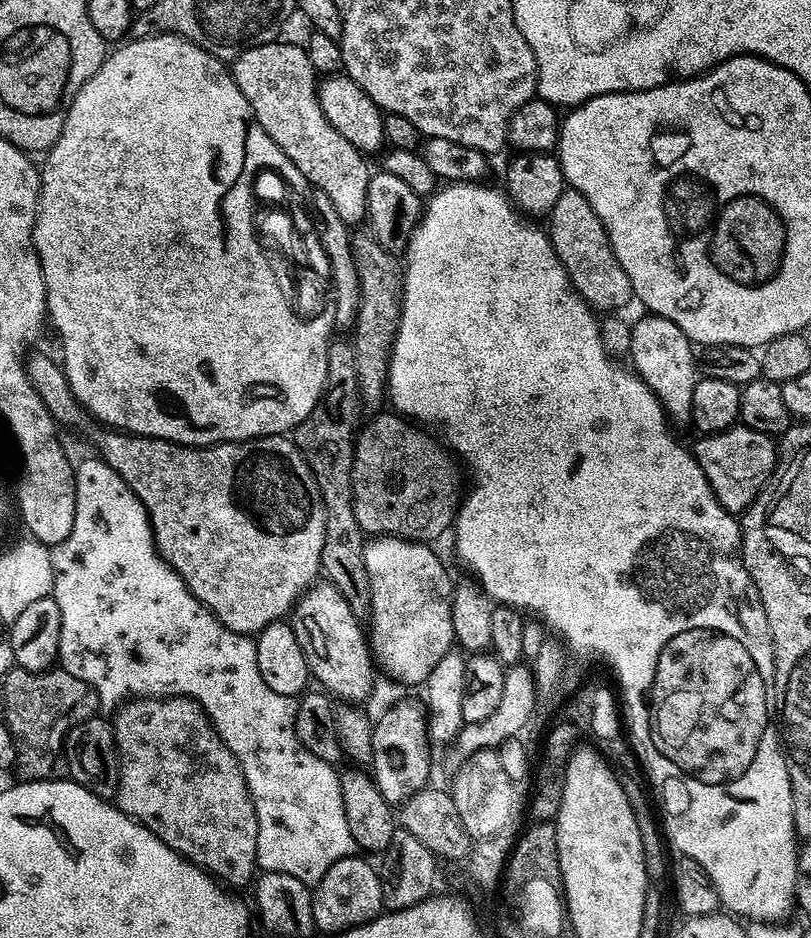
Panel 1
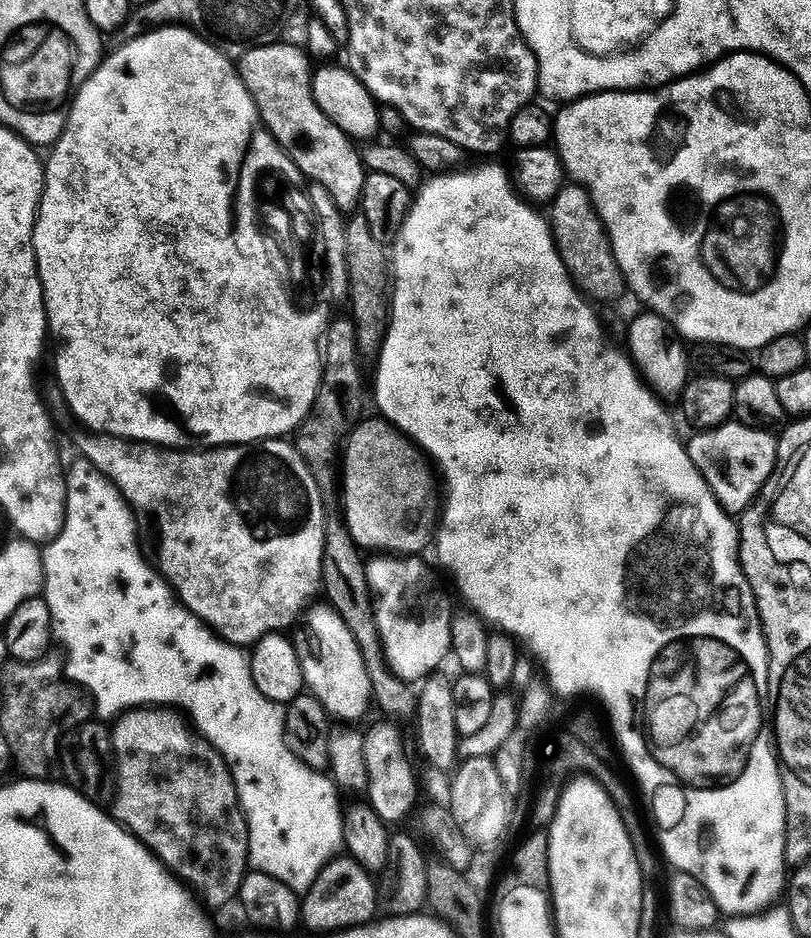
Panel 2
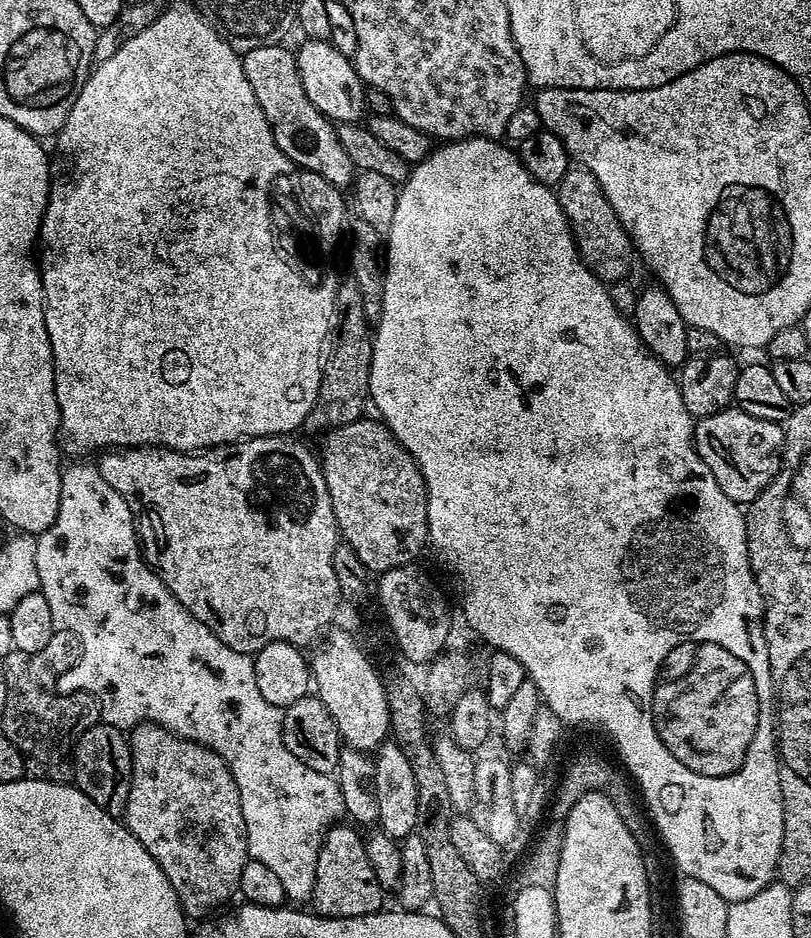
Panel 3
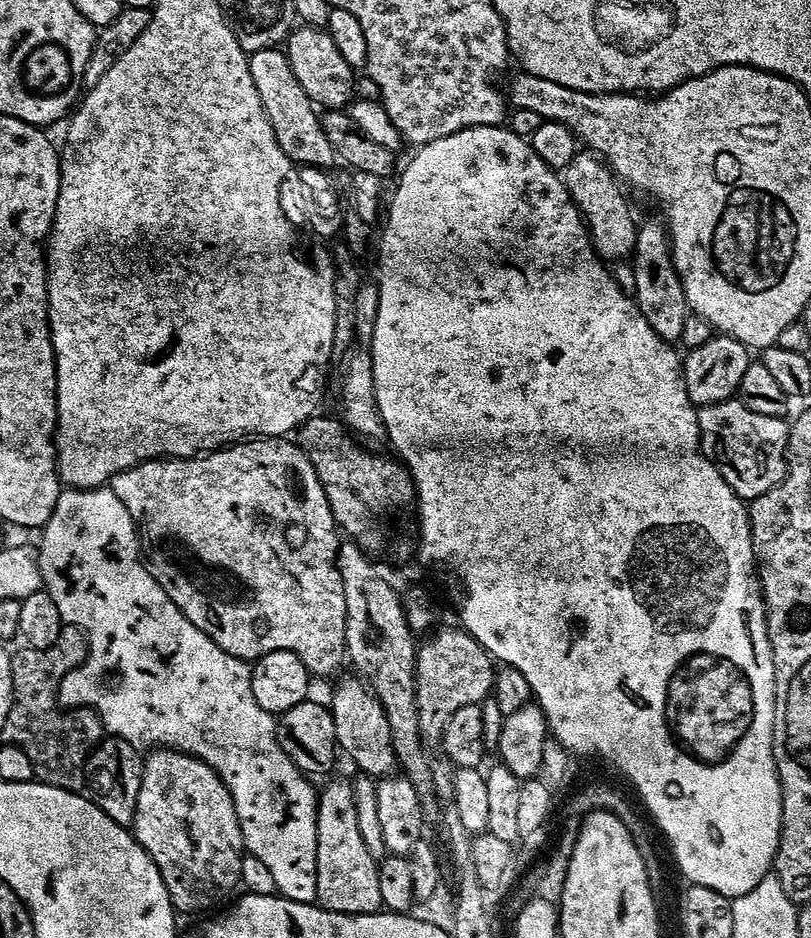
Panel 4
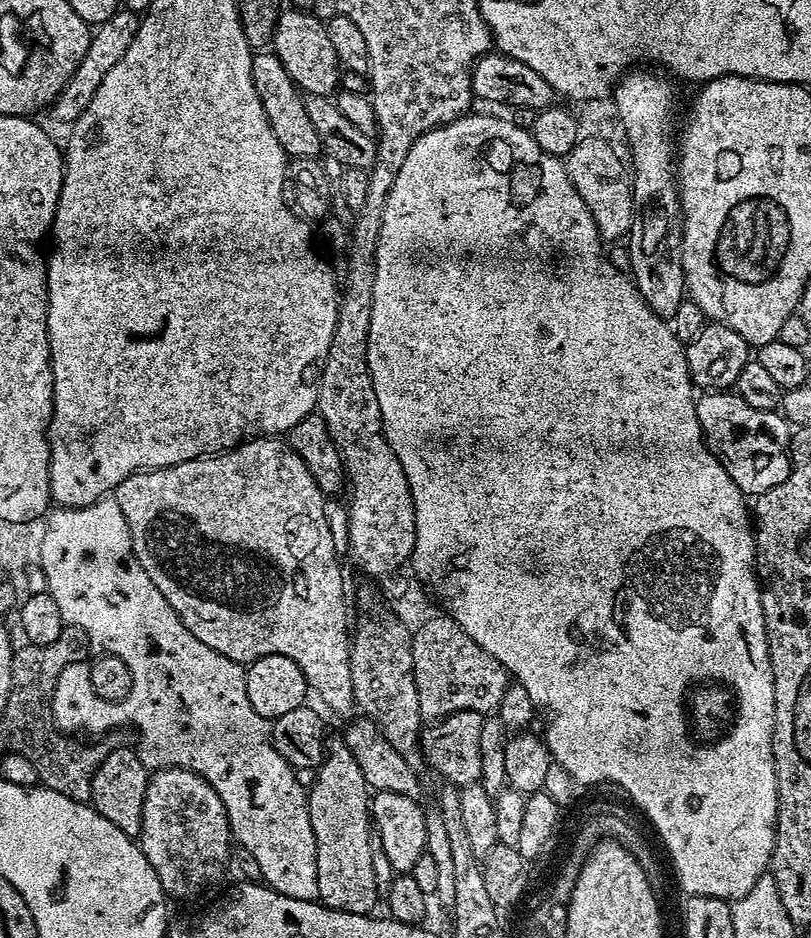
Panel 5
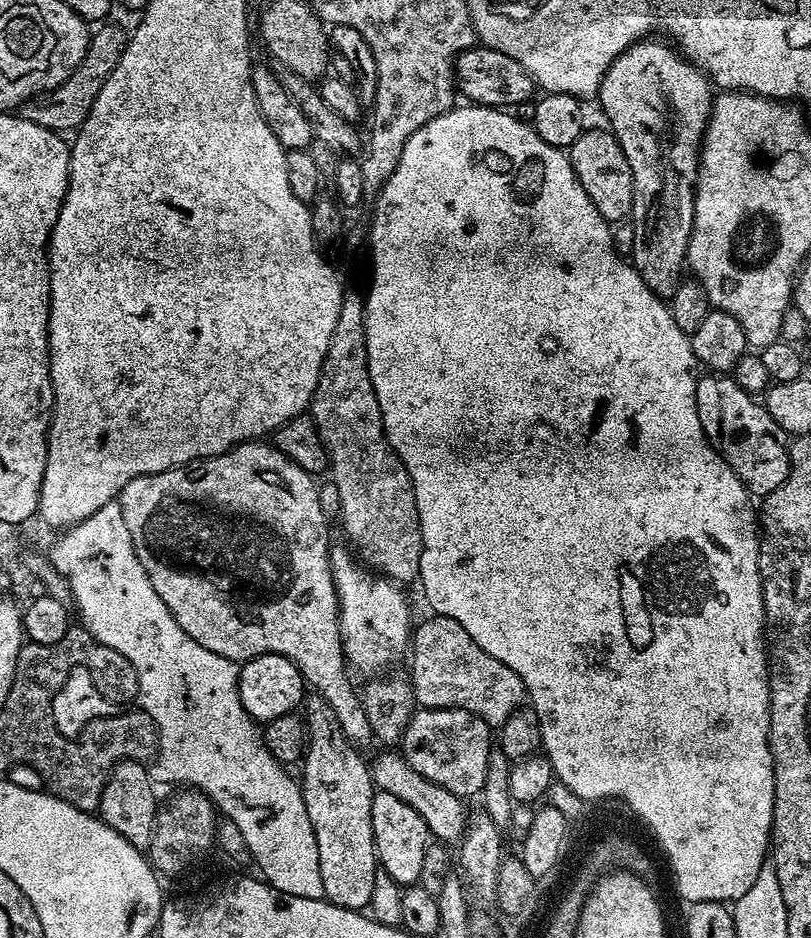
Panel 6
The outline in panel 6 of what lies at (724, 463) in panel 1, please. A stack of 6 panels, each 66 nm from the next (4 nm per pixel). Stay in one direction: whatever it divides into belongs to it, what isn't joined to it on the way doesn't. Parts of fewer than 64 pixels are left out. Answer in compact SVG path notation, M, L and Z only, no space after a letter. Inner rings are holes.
M704 374L696 382L696 405L705 438L712 443L716 453L731 466L734 474L738 474L738 478L744 483L749 493L756 495L757 492L757 497L763 498L778 486L782 486L782 482L788 477L790 471L790 440L780 429L778 422L770 418L770 414L757 397L742 390L742 386L738 386L735 379L727 375Z

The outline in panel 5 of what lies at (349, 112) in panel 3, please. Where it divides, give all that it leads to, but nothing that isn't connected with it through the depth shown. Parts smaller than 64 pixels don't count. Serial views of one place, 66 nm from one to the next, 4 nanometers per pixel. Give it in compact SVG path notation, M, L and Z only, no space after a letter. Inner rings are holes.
M284 10L272 35L271 51L286 66L290 78L304 94L332 96L340 88L342 65L330 42L327 23L308 10Z

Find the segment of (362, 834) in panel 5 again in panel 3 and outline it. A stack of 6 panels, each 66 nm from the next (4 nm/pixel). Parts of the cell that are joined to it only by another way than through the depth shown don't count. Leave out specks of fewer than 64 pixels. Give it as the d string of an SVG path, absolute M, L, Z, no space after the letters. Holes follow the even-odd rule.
M340 822L324 834L314 874L314 890L310 897L310 908L315 915L329 916L337 920L370 916L385 907L385 889L380 887L374 874L374 866L370 866L370 858L366 858L361 833L358 834L355 830L357 831L351 823Z

